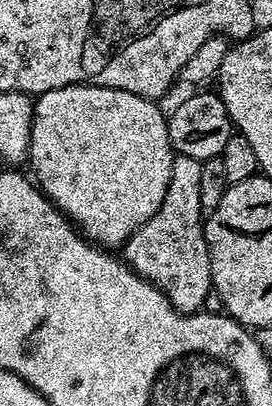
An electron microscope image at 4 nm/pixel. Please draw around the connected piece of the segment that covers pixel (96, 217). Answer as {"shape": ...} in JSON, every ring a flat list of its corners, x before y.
{"shape":[[71,84,58,90,39,93,35,97,32,105,32,129,27,159,27,163,32,164,31,175,40,191,56,205,58,211,63,212,93,244,105,250,119,249,143,224,150,222,154,214,158,214,158,206,162,206,162,198,166,198,166,190,170,186,170,170,174,153,168,133,168,117,165,109,160,109,160,106,157,101,147,100,138,94,130,94,126,90,107,88,97,84]]}

